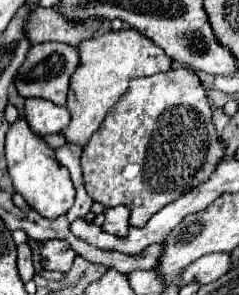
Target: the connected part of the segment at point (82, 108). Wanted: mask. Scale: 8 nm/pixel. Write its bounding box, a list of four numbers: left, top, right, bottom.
[62,28,172,146]

